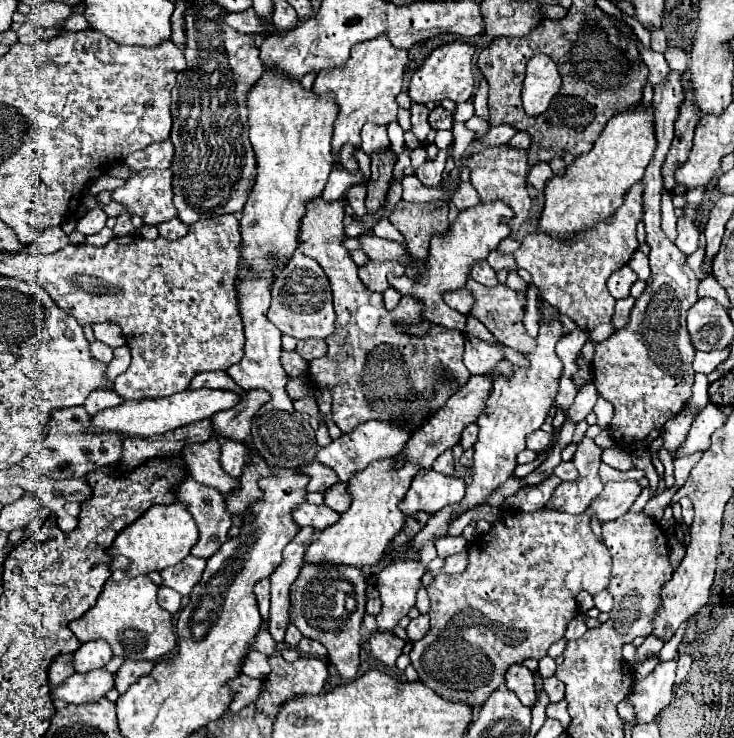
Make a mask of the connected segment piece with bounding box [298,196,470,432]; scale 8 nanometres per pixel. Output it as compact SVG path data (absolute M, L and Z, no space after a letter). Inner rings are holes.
M318 196L306 204L306 214L300 220L300 252L314 258L326 272L336 310L336 330L326 338L328 354L310 362L308 376L314 378L312 384L316 388L328 388L332 392L332 418L342 432L350 432L372 418L392 424L412 422L422 426L428 416L426 406L432 414L470 378L470 372L466 372L466 366L462 364L464 334L434 326L422 338L404 336L402 326L418 324L422 304L416 304L412 296L406 296L394 310L384 308L382 294L368 290L362 280L358 280L358 266L342 246L342 218L344 202L326 202ZM440 372L448 372L456 380L440 382L436 378Z

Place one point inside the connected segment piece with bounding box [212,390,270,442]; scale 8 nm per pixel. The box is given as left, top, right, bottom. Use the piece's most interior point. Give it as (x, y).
(235, 423)

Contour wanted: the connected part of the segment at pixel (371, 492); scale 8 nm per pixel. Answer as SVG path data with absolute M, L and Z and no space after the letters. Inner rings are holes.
M396 456L376 460L368 464L364 470L356 472L350 480L350 494L354 496L352 506L348 512L342 514L342 518L332 526L320 532L320 536L310 544L306 550L306 562L318 564L322 560L334 562L334 564L348 564L356 568L374 566L384 556L386 546L392 542L392 536L402 528L406 516L398 508L398 504L404 500L412 478L418 474L420 466L406 462L400 468L396 468Z

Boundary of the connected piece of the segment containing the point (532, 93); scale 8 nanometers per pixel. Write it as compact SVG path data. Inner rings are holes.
M546 54L532 56L526 66L526 78L522 88L522 102L524 110L534 112L534 116L540 116L548 110L552 98L562 88L562 76L558 72L558 66L550 60Z

